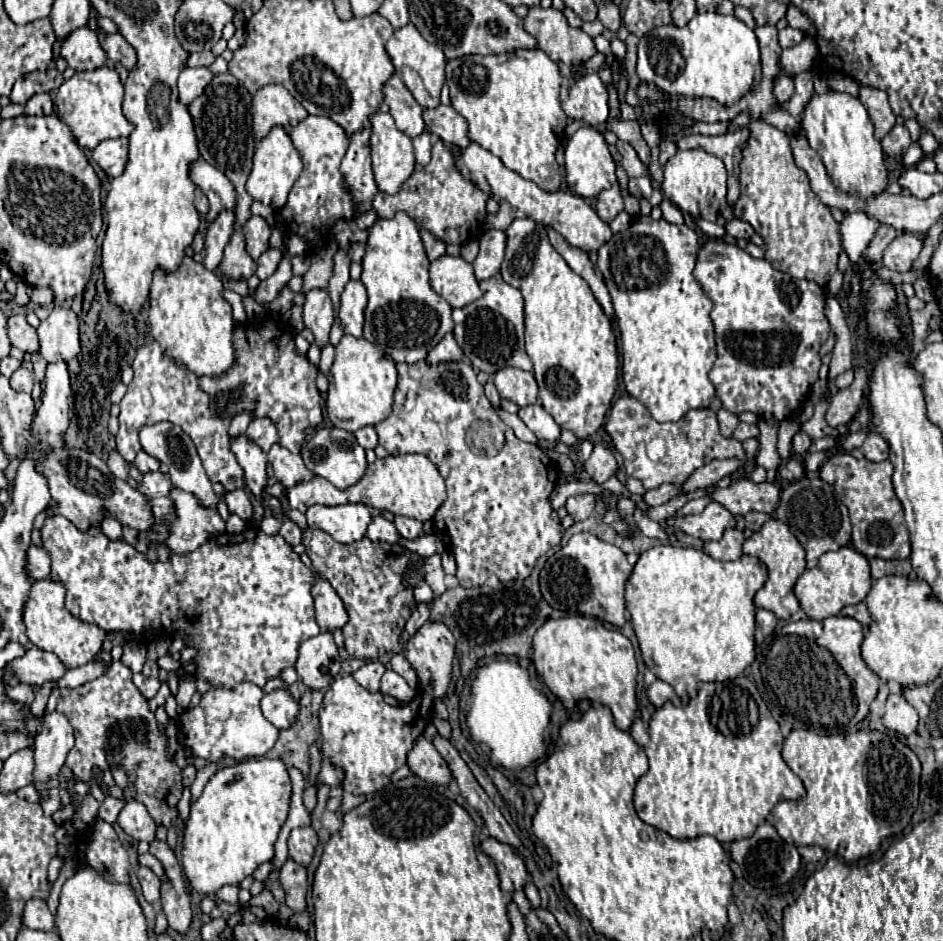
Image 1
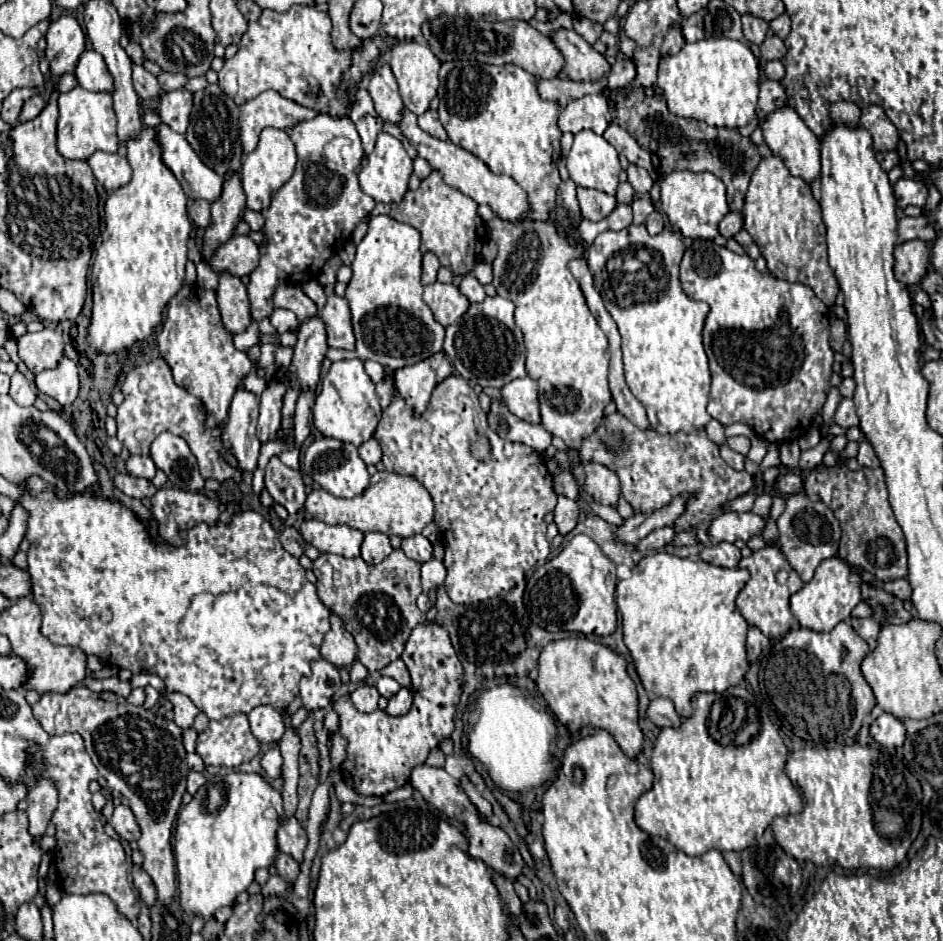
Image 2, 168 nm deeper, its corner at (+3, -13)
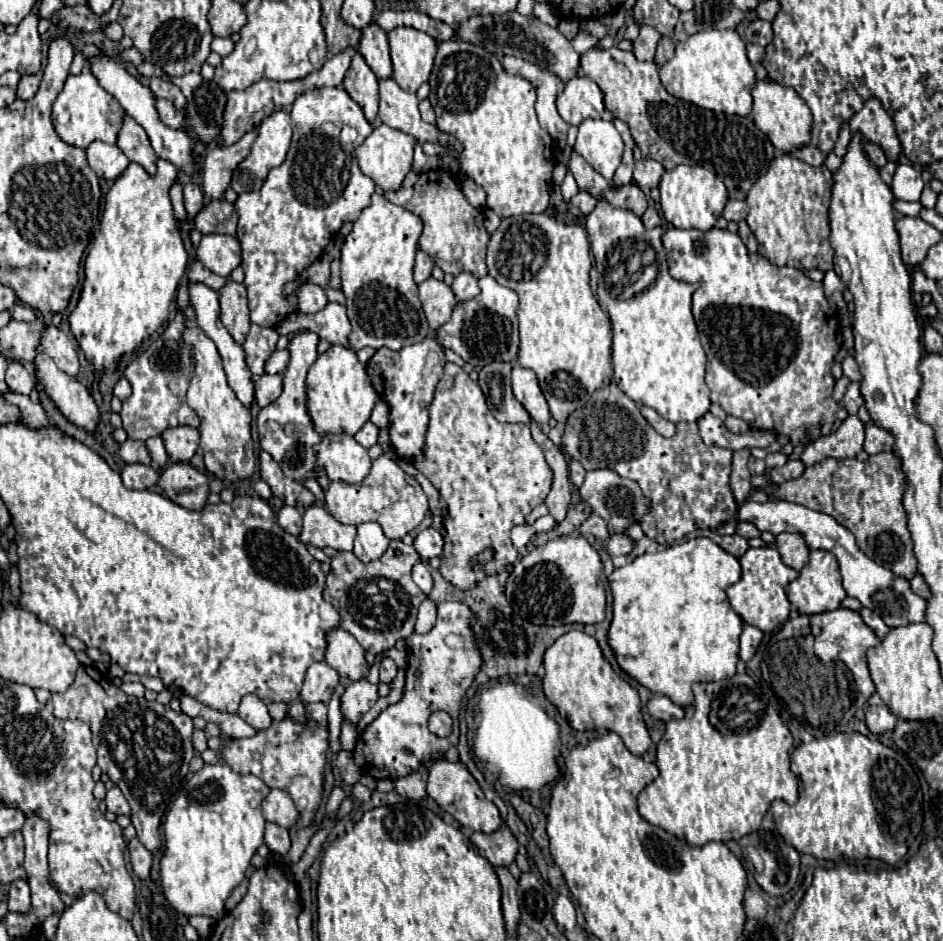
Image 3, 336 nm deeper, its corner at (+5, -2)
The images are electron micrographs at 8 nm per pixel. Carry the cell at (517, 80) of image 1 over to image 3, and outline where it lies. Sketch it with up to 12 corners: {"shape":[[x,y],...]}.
{"shape":[[439,44],[437,128],[501,218],[545,212],[557,146],[535,88]]}

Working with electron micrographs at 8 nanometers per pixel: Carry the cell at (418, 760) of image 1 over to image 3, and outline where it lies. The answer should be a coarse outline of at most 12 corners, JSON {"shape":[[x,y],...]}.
{"shape":[[433,762],[427,794],[465,832],[503,826],[465,764]]}

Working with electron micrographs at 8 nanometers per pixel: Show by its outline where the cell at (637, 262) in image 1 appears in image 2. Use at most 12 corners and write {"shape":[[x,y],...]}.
{"shape":[[681,235],[587,247],[653,429],[711,421],[709,313],[681,289]]}

